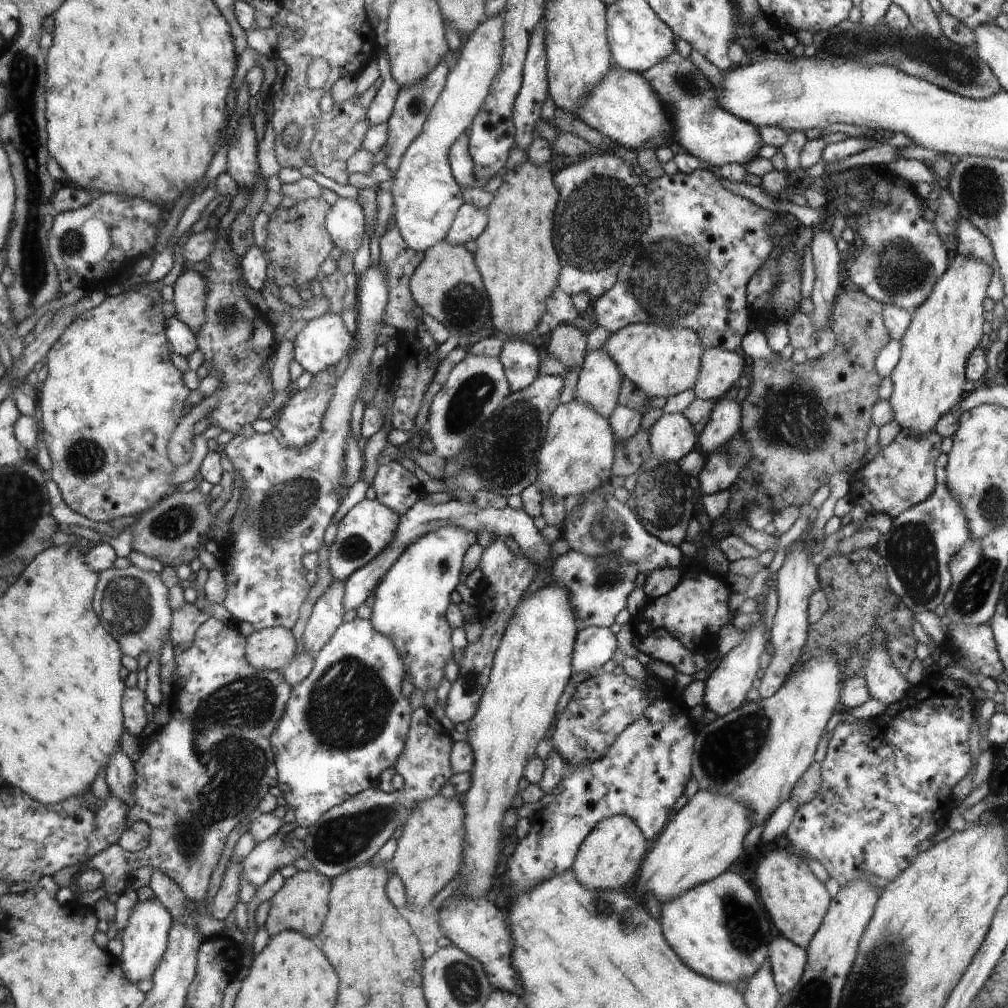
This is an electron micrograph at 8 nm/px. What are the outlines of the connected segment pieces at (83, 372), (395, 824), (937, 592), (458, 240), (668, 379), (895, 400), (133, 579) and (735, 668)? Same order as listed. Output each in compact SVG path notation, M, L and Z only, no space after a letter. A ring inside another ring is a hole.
M134 284L130 290L121 286L113 286L109 289L107 299L99 307L80 315L56 343L56 346L52 347L49 354L50 374L40 388L37 407L40 409L38 415L44 426L46 446L53 461L51 477L57 481L67 505L96 522L110 523L123 516L139 517L142 514L148 514L154 506L158 506L171 495L168 492L172 492L172 486L175 485L174 478L176 478L178 466L172 462L172 438L176 436L176 430L180 428L180 422L184 420L182 412L188 406L187 400L192 390L184 383L184 373L176 368L172 361L173 352L168 338L168 316L164 314L164 302L160 285Z
M425 706L414 710L413 714L407 746L394 766L404 778L402 788L392 792L374 787L363 790L324 812L314 826L308 827L308 836L303 840L304 858L326 878L336 878L356 866L370 862L392 838L392 834L406 826L406 820L416 810L418 802L434 798L453 775L450 760L453 740L449 732Z
M944 482L936 483L936 488L924 502L904 510L893 519L892 527L881 535L874 549L887 561L888 582L892 592L910 609L916 608L916 614L933 611L942 604L944 595L951 585L949 570L950 559L958 554L964 542L970 539L970 526L960 506L960 500L950 492Z
M464 202L459 209L456 219L456 226L451 226L450 232L445 239L447 242L455 244L466 244L470 240L477 238L484 232L488 224L488 214L486 207L476 207L473 204Z
M663 324L628 325L618 333L610 334L603 344L612 355L616 366L631 385L646 393L649 399L674 396L694 388L701 377L705 348L696 331Z
M957 252L954 253L955 261L950 269L940 278L931 296L923 305L914 311L908 330L900 340L901 356L896 368L890 374L893 391L888 402L892 408L892 420L904 430L912 430L916 436L927 437L934 426L942 420L944 414L952 412L952 406L956 406L962 400L962 384L964 384L964 368L970 360L971 353L980 344L984 332L982 332L982 302L986 298L986 288L991 284L994 271L987 262L980 262L975 258L964 258Z
M132 565L125 569L113 568L100 574L95 596L95 608L116 640L123 647L124 655L137 658L148 652L151 658L162 654L173 629L174 611L170 608L170 587L156 572L146 572Z
M756 618L756 622L743 632L742 640L721 657L717 669L705 680L705 693L701 705L706 710L714 712L719 717L726 716L726 714L738 709L740 704L744 702L744 698L746 698L746 694L756 678L758 664L762 664L760 656L766 648L764 632L766 632L764 622L760 618Z

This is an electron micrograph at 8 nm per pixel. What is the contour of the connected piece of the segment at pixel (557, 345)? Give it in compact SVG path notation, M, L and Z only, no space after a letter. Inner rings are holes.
M559 323L549 334L548 352L558 358L567 371L580 367L586 352L587 334L571 323Z

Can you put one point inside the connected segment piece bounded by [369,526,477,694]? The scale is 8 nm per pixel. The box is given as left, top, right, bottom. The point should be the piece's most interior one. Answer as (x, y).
(411, 601)

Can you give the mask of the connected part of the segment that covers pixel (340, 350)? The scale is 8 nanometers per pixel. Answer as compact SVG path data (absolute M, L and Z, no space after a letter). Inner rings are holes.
M326 311L313 318L294 338L294 360L305 373L320 374L331 369L342 354L352 346L352 336L344 328L340 312Z

